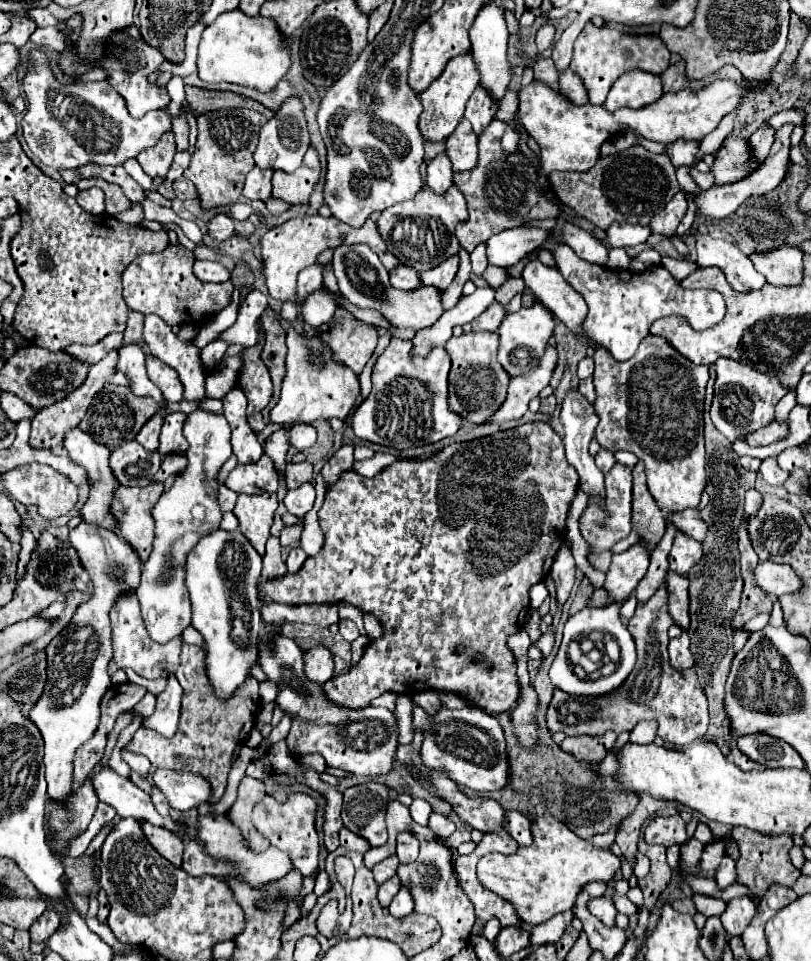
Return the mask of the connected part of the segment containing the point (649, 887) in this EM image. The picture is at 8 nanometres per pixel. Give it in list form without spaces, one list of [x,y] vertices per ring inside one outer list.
[[[643,836],[639,838],[639,852],[645,854],[651,860],[651,870],[645,878],[639,880],[639,888],[643,890],[645,896],[645,906],[651,910],[665,886],[669,884],[671,878],[671,868],[665,858],[665,846],[649,846],[645,844]]]

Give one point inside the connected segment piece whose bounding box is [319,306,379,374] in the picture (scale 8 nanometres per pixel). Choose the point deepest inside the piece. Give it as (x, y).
(353, 341)

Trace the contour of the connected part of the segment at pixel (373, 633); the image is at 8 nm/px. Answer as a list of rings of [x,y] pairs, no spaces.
[[[365,614],[365,630],[367,630],[367,636],[371,640],[375,640],[375,638],[379,638],[383,634],[379,620],[373,614]]]

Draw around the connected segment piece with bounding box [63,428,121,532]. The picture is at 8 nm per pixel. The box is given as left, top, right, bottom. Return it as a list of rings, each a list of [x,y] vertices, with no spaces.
[[[79,428],[71,430],[71,432],[67,434],[67,438],[65,438],[63,444],[65,444],[67,452],[69,452],[69,458],[71,458],[75,464],[79,464],[79,466],[83,466],[83,468],[87,470],[87,478],[89,478],[89,484],[91,484],[89,498],[87,498],[87,502],[83,504],[83,508],[81,508],[81,512],[79,512],[81,520],[83,520],[85,524],[93,524],[93,526],[101,526],[101,528],[111,530],[111,532],[119,532],[119,528],[117,528],[117,526],[119,526],[119,520],[113,516],[111,504],[113,504],[113,500],[115,500],[115,490],[117,490],[121,484],[117,482],[117,478],[113,476],[113,470],[111,470],[111,466],[109,466],[109,456],[111,456],[109,448],[105,448],[105,446],[93,442],[93,438],[89,438],[89,434],[83,434]]]

